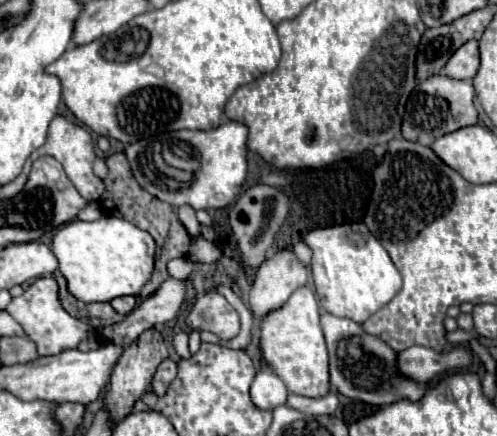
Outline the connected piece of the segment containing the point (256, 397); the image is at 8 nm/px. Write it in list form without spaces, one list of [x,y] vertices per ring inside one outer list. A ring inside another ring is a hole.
[[[262,363],[258,375],[254,377],[254,383],[252,383],[252,389],[250,389],[250,397],[252,397],[252,403],[256,407],[260,407],[264,411],[272,411],[278,405],[286,403],[288,389],[278,379],[278,375],[266,363]]]

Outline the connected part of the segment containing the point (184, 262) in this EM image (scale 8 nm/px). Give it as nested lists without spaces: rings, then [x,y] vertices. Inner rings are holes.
[[[181,257],[170,260],[167,264],[167,271],[171,277],[187,280],[193,271],[194,263],[188,257]]]

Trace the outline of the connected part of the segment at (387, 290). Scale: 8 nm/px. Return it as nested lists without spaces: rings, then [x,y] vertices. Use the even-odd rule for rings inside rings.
[[[364,223],[314,229],[304,237],[304,243],[312,249],[310,267],[320,305],[336,317],[348,317],[356,323],[364,323],[402,287],[402,277],[390,255]]]

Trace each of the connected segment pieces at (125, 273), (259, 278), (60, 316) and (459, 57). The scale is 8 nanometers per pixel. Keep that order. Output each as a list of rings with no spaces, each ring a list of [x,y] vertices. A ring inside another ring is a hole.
[[[100,217],[92,223],[78,219],[70,221],[58,227],[58,233],[52,239],[52,251],[68,281],[68,291],[84,303],[138,295],[144,283],[152,277],[154,249],[156,243],[148,231],[118,217]]]
[[[278,251],[268,257],[256,273],[250,289],[250,309],[260,323],[268,311],[284,307],[292,291],[306,283],[308,269],[296,259],[292,251]]]
[[[54,277],[36,279],[20,297],[14,297],[10,301],[6,311],[22,325],[28,339],[36,343],[40,355],[56,355],[64,349],[74,349],[82,339],[90,337],[90,333],[94,333],[94,329],[88,323],[84,323],[64,311],[62,303],[58,299],[58,283]]]
[[[470,39],[452,55],[452,59],[446,63],[444,73],[452,79],[474,79],[480,67],[480,57],[478,57],[478,41]]]

